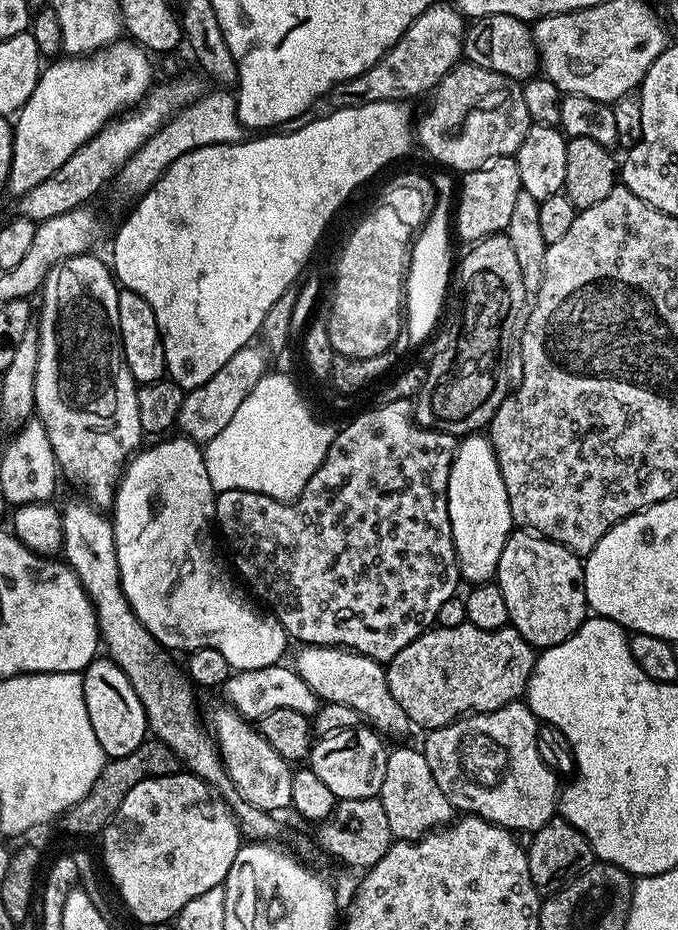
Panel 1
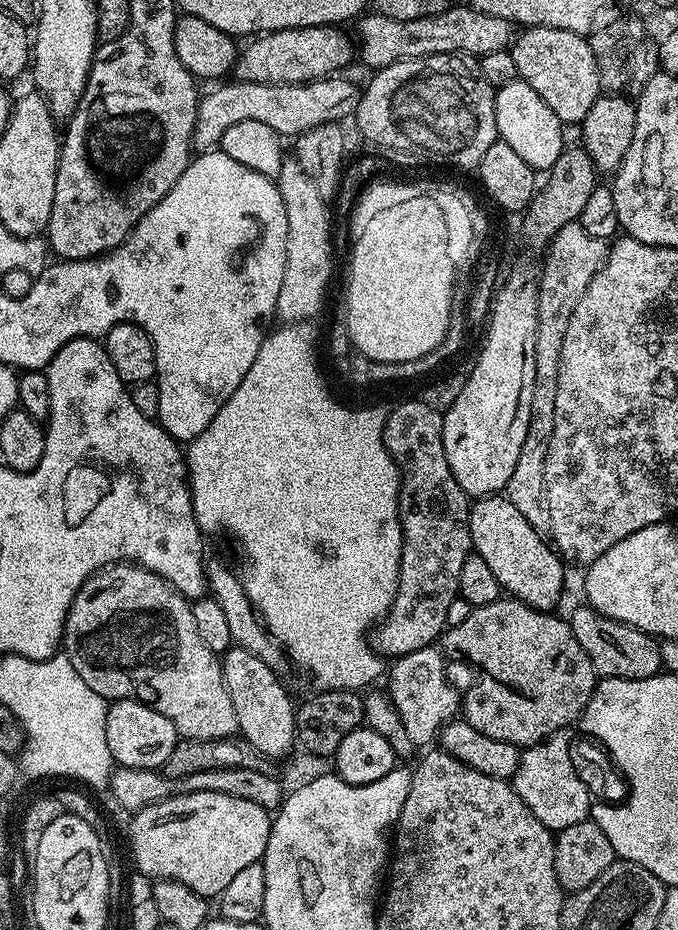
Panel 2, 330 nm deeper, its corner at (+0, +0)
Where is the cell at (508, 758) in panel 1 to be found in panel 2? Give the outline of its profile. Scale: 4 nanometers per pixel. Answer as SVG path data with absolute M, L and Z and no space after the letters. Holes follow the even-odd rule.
M560 728L552 736L540 743L525 747L519 753L517 770L510 783L512 788L530 806L534 818L542 822L552 833L566 830L566 826L574 826L578 822L589 819L593 798L584 783L578 778L572 761L573 733L568 728Z

